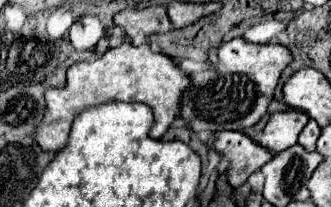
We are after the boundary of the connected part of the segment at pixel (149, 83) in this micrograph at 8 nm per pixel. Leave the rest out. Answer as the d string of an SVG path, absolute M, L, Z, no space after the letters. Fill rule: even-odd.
M123 42L117 48L109 48L101 58L93 62L89 60L69 66L65 88L63 90L49 88L45 92L45 114L41 124L37 126L37 132L33 132L33 140L45 152L59 152L67 144L69 130L75 116L79 116L89 106L113 102L113 100L147 104L155 114L155 122L149 130L149 136L153 140L159 140L163 132L171 126L171 122L177 118L181 94L187 86L189 86L187 74L179 70L169 56L161 52L153 52L149 44L131 46L129 42Z

